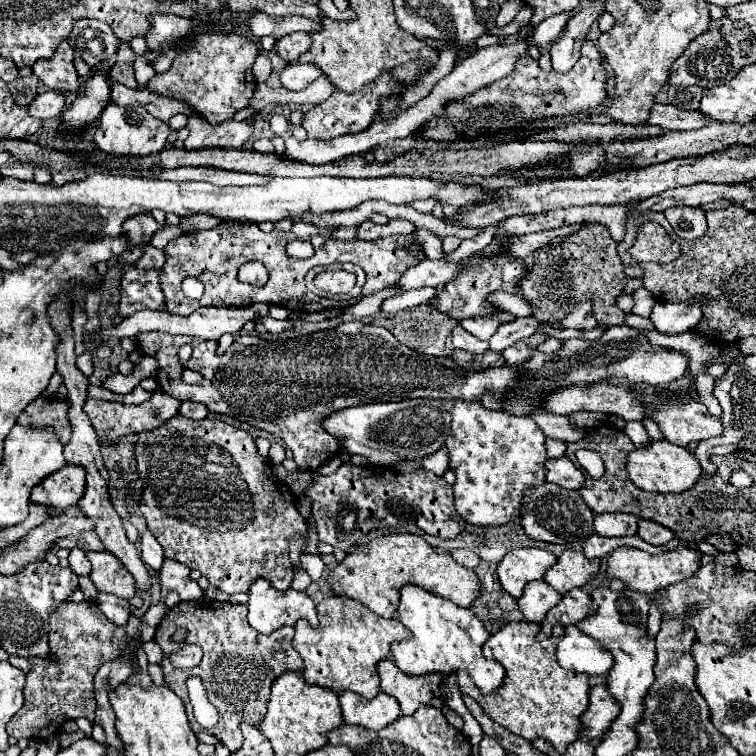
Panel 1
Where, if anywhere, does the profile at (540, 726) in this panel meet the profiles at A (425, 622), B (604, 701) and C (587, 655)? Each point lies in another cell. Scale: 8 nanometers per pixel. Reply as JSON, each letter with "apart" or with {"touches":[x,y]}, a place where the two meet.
{"A":{"touches":[487,658]},"B":{"touches":[584,711]},"C":{"touches":[566,668]}}

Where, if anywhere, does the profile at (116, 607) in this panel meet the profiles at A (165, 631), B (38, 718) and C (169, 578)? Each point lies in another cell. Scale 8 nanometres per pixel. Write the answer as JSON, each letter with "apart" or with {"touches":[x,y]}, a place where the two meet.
{"A":"apart","B":{"touches":[109,619]},"C":"apart"}

